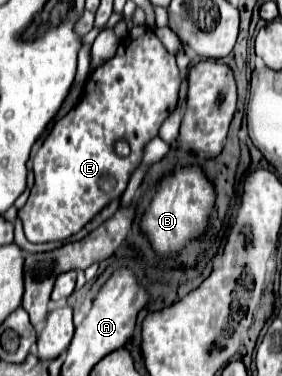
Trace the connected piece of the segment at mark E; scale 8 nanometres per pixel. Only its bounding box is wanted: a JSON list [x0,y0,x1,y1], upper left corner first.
[18,25,180,243]

